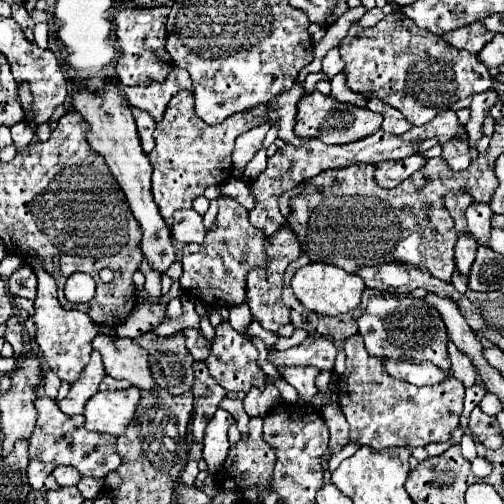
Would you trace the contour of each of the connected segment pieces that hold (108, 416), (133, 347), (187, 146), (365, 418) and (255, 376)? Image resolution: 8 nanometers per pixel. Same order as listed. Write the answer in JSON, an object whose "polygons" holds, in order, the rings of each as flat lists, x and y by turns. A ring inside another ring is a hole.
{"polygons":[[[139,389,97,391,85,405,85,429,119,437,125,433,139,403]],[[97,335,93,339,93,349,101,353,105,373,113,379,127,379,139,389,155,389,155,379,151,377,147,365,147,351,141,349,131,339,121,339,113,335]],[[295,81,293,83,293,87,291,89,287,89,285,93,279,93,279,97,281,99,273,99,271,103,265,103,265,105,257,105,257,109,253,111,253,109,247,109,245,113,237,113,237,115,231,115,229,119,225,119,223,123,219,123,219,125,213,125,213,127,209,127,209,125,205,125,197,115,195,115,195,111,193,111,193,95,189,93,189,91,179,91,171,101,169,101,169,105,167,105,167,111,165,111,165,117,163,117,163,121,159,121,157,123,157,129,155,129,155,149,149,153,149,163,153,165,153,197,155,197,155,203,157,203,157,207,159,207,159,213,161,213,161,217,165,219,165,223,169,225,169,229,171,229,171,225,173,225,173,213,177,211,177,209,191,209,191,203,193,203,193,199,195,197,199,197,199,195,203,195,203,191,207,189,207,187,211,187,211,185,221,185,223,181,227,181,229,179,229,173,231,173,231,151,233,151,233,143,235,143,235,139,241,135,241,133,245,133,245,131,249,131,251,127,257,127,257,125,263,125,263,123,267,123,269,119,271,119,271,125,277,125,279,127,279,133,277,133,277,137,279,139,285,139,287,143,293,139,293,125,295,125,295,113,297,113,297,103,299,103,299,99,301,99,301,95,305,95,305,89,303,89,303,85,299,83,299,81]],[[361,335,347,339,343,347,347,355,347,369,337,381,339,401,347,407,347,421,351,423,351,439,375,451,387,447,425,447,428,443,450,439,451,429,459,425,463,411,465,385,455,377,447,377,431,387,415,387,407,381,393,379,385,373,381,359,371,357,363,345]],[[223,319,217,329,215,329,215,339,213,339,213,345,211,345,211,355,207,359,207,369,211,373,211,377,221,385,225,387,227,391,243,391,247,393,249,389,257,387,257,389,265,389,267,381,263,377,263,371,261,367,257,365,257,359,259,359,259,353,255,349,253,343,249,343,249,339,245,339,245,335,241,335,239,331,235,331,227,319]]]}

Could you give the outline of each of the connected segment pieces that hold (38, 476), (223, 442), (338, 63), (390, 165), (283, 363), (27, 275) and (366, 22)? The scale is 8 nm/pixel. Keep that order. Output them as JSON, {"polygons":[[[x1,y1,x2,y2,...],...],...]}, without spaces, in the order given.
{"polygons":[[[33,459,29,463,29,469,27,469,27,477,29,477,31,487,33,489,41,489,43,483,45,483,45,479,53,473,53,469,55,469,55,465,49,465,49,463,43,463,43,461]],[[217,409,217,413,213,415,213,419,209,421,209,425,205,429,203,459,205,459,211,473,217,473,219,467,223,465,225,457,227,457,227,451,229,451,227,429,233,423,235,423,235,419,231,417,231,413,227,413,223,409]],[[333,47,333,49,323,57,323,73,331,79,331,77,333,77,333,75,337,75,343,67,345,67,345,63,341,61,339,49,337,49,337,47]],[[415,153,411,157,405,157,401,161,381,161,375,169,375,181,383,189,393,189,407,177,411,177,417,169,421,169,427,161,421,153]],[[309,337,303,345,291,347,287,351,271,351,269,361,275,367,291,367,291,365,313,365,321,371,331,371,335,363,337,349,325,337]],[[23,263,19,269,13,271,13,275,7,279,7,285,9,285,9,291,13,295,19,295,19,297,27,297,27,299,35,299,35,287,37,287,37,279,35,279,35,273,33,269]],[[375,7,375,9,367,11,367,13,359,19,359,23,361,23,361,27,373,27,373,25,379,23,381,19,383,19,383,11,381,11,379,7]]]}

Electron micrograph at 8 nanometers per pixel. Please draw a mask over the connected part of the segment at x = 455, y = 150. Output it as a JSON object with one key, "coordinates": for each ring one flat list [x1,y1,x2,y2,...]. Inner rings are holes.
{"coordinates":[[449,141,449,145,441,145,443,153,441,157,447,161,447,165,453,171,463,171,471,163,469,155,469,141]]}

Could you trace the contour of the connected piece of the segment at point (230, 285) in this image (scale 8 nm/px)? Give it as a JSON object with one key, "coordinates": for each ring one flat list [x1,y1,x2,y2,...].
{"coordinates":[[219,197,219,213,213,227,207,231,203,245,185,245,181,251,183,275,181,287,193,293,197,299,213,307,233,307,247,299,247,273,255,265,265,265,265,235,249,223,247,209,231,197]]}

